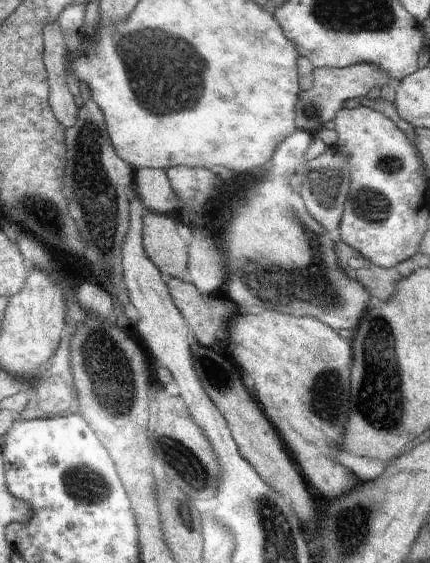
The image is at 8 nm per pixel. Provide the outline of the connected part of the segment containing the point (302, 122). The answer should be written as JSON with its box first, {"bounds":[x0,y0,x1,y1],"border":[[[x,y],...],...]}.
{"bounds":[295,63,396,135],"border":[[[359,63],[346,68],[324,67],[314,69],[314,84],[311,89],[299,92],[299,99],[295,105],[295,125],[297,130],[305,130],[312,135],[324,127],[324,123],[333,121],[341,105],[349,99],[365,97],[374,87],[391,86],[396,81],[391,80],[379,67],[371,63]]]}

